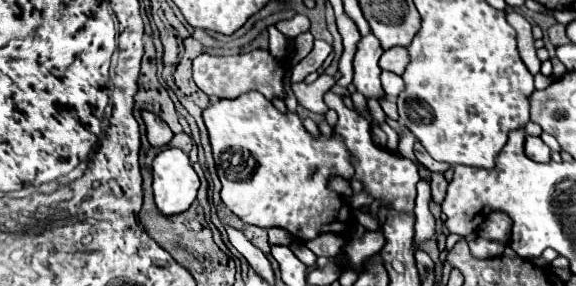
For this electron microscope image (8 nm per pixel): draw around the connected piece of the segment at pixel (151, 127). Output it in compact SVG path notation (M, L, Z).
M142 112L142 118L146 122L146 136L148 136L148 142L154 146L154 148L162 148L162 146L168 146L170 140L174 138L172 130L168 128L168 124L152 114L152 112Z

